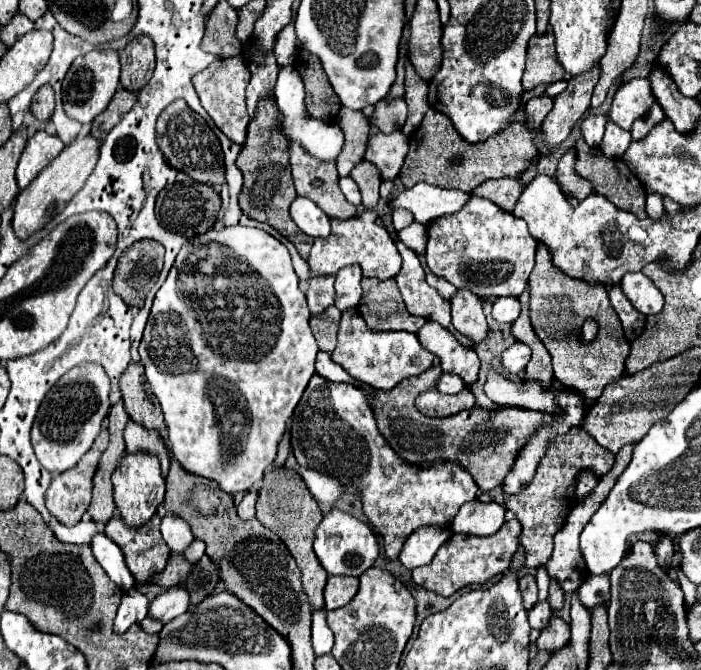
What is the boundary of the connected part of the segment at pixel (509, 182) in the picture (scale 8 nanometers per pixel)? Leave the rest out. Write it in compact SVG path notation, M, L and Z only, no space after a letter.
M499 178L499 180L487 180L483 182L479 188L475 188L475 192L471 192L471 196L481 196L491 200L493 204L497 204L499 208L511 212L515 206L515 200L519 198L523 186L519 184L519 180L515 178Z

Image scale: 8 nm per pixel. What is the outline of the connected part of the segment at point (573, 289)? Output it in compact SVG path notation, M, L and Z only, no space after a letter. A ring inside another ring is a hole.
M545 244L537 246L535 268L529 276L531 286L531 324L537 336L549 350L555 366L555 378L569 388L577 388L587 400L595 402L603 388L625 372L625 358L629 354L629 340L623 336L623 326L617 312L611 308L607 288L603 284L587 284L587 280L573 280L565 272L551 266L551 252ZM591 316L599 322L599 334L593 342L577 342L583 320Z

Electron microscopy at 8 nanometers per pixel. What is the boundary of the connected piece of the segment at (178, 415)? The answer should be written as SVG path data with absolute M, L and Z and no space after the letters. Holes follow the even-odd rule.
M249 226L213 228L191 238L177 254L165 284L155 296L139 344L145 376L165 414L169 450L175 460L187 472L213 480L227 494L257 486L267 466L273 464L279 440L285 436L293 410L315 374L317 352L309 328L307 300L299 290L299 278L285 244L269 232ZM191 258L201 258L195 268Z

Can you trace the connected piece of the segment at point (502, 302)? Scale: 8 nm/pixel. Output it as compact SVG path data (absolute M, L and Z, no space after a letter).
M497 298L493 302L493 312L491 314L497 322L511 324L519 316L519 310L521 310L521 306L519 306L517 298Z

